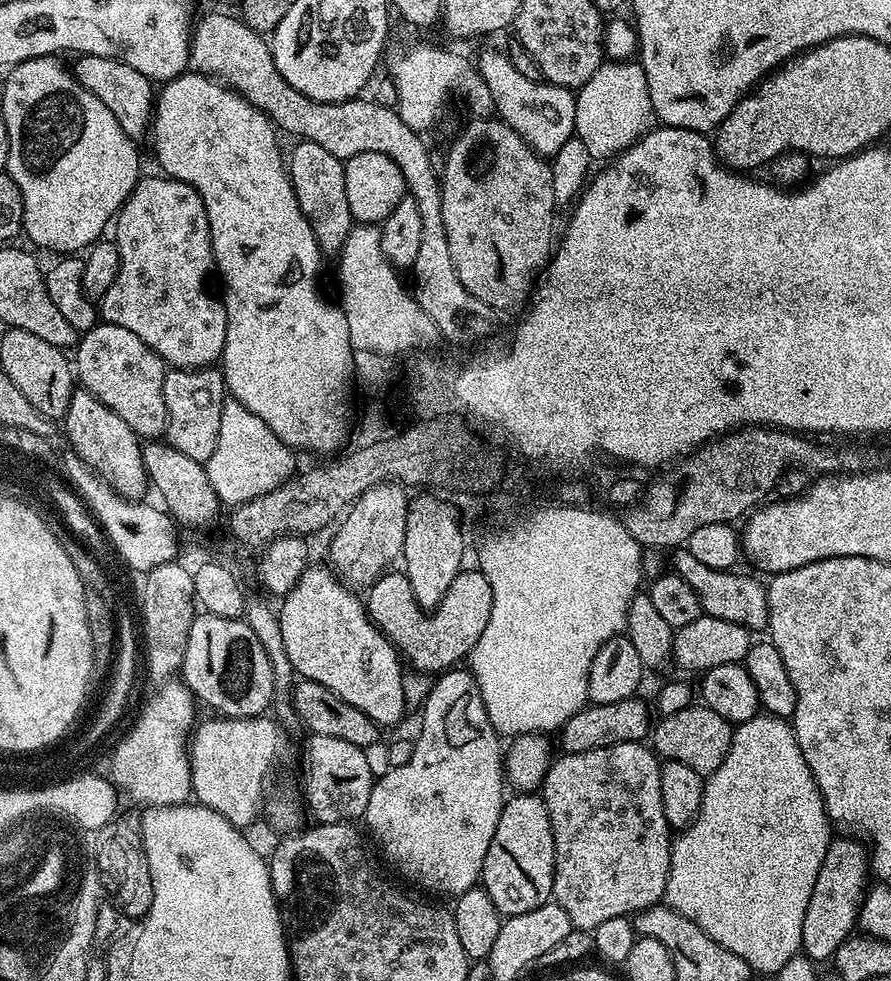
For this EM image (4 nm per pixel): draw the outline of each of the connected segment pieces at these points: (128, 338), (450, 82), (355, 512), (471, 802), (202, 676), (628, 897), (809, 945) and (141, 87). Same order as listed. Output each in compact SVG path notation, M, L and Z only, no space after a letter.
M97 322L77 339L74 355L74 376L79 387L110 406L110 410L114 410L137 436L160 438L167 433L166 398L162 394L166 365L158 353L138 338L138 334L122 326Z
M416 44L413 48L408 48L392 64L392 84L396 87L396 101L394 107L399 112L402 122L410 126L418 133L427 133L427 128L432 128L440 120L440 115L444 112L444 107L448 104L452 92L461 92L468 99L468 104L473 108L473 113L481 117L488 118L494 112L494 98L490 98L490 86L480 77L479 71L464 56L459 56L456 52L443 52L440 48L435 48L432 44Z
M388 487L371 488L368 493L353 500L351 508L343 513L342 519L335 525L336 533L328 544L327 563L342 584L367 589L379 576L384 575L389 566L395 565L392 564L395 560L397 563L401 559L406 542L410 496L403 492L403 487Z
M457 666L447 672L439 673L435 677L434 683L428 689L428 696L424 699L422 705L422 711L424 713L420 716L420 733L417 736L414 736L414 754L410 754L410 762L406 762L406 766L398 766L397 768L388 768L385 771L385 776L375 781L373 783L372 789L370 790L370 802L366 802L366 810L364 811L362 820L363 823L368 823L368 828L372 831L372 836L374 839L380 843L380 848L384 851L384 856L389 860L390 863L393 864L394 867L397 868L398 871L401 872L402 875L405 876L408 880L413 880L414 883L417 884L420 888L425 888L428 892L445 892L449 898L455 898L466 890L470 890L471 888L477 887L481 883L480 871L482 870L482 866L486 862L486 850L490 850L490 838L494 838L494 826L498 826L498 818L502 814L502 810L504 809L504 802L506 799L506 791L504 792L504 786L506 787L506 773L505 773L505 757L502 755L502 748L500 752L500 743L502 743L501 737L494 730L494 726L490 722L490 718L486 714L486 706L482 702L482 694L480 693L480 688L476 684L476 678L472 675L471 671L465 670L463 672L463 667Z
M209 612L200 614L197 620L195 617L188 625L184 661L178 672L193 697L201 705L209 704L216 711L213 713L262 716L273 707L274 674L270 658L266 658L262 642L258 642L254 630L243 618L218 618Z
M644 742L565 752L551 761L542 783L542 795L550 814L556 851L552 895L555 903L570 914L573 929L591 933L610 918L631 917L663 901L673 837L662 810L660 766L655 751Z
M850 836L835 837L828 845L803 919L801 951L809 960L829 961L842 941L855 931L868 876L870 878L870 856L865 845Z
M80 56L77 61L74 64L76 81L86 90L90 90L90 94L94 94L94 98L98 98L98 102L102 102L102 106L106 106L106 110L114 114L114 118L118 118L118 126L122 126L129 138L137 142L143 141L143 136L145 139L149 135L154 115L153 81L138 74L134 66L126 66L126 62L101 56Z

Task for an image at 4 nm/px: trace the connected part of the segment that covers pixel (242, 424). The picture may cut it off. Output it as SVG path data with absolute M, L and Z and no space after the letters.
M229 397L223 406L218 445L204 465L219 501L233 508L284 484L297 471L294 456L293 449L282 443L266 422Z

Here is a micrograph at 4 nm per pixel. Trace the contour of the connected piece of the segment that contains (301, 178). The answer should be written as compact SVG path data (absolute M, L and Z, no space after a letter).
M300 140L297 145L292 156L290 152L287 157L286 167L294 186L294 194L298 198L298 206L302 206L302 214L306 214L314 234L320 240L321 253L339 253L354 223L350 202L346 202L345 161L334 158L334 154L318 146L318 142Z

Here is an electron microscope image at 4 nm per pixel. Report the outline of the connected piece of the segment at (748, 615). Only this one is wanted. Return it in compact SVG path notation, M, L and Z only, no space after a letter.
M681 546L671 553L671 567L698 594L703 615L722 618L726 622L738 622L753 634L760 634L768 627L768 590L763 583L759 584L752 576L739 570L714 569L698 562L687 547Z

